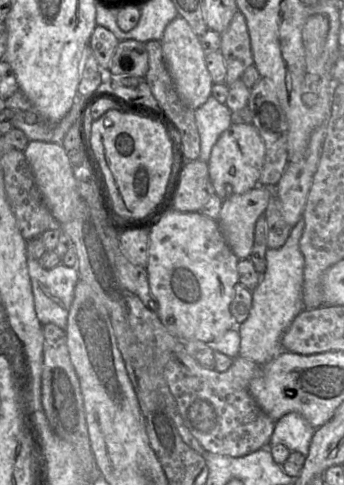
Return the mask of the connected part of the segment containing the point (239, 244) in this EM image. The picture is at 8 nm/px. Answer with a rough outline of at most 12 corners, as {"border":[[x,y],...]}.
{"border":[[274,188],[223,200],[217,222],[239,260],[251,254],[256,221]]}

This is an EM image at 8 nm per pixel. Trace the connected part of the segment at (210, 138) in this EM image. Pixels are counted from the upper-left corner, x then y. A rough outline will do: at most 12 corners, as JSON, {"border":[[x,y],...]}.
{"border":[[212,95],[194,110],[199,159],[208,162],[231,111]]}

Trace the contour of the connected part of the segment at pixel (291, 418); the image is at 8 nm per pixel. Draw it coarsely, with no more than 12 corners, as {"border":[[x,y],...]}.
{"border":[[298,413],[275,422],[269,446],[306,460],[315,430]]}

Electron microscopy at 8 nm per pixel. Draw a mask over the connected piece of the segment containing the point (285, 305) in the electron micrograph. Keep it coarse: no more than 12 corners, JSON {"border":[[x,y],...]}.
{"border":[[301,218],[285,244],[266,251],[240,357],[260,366],[304,309]]}

